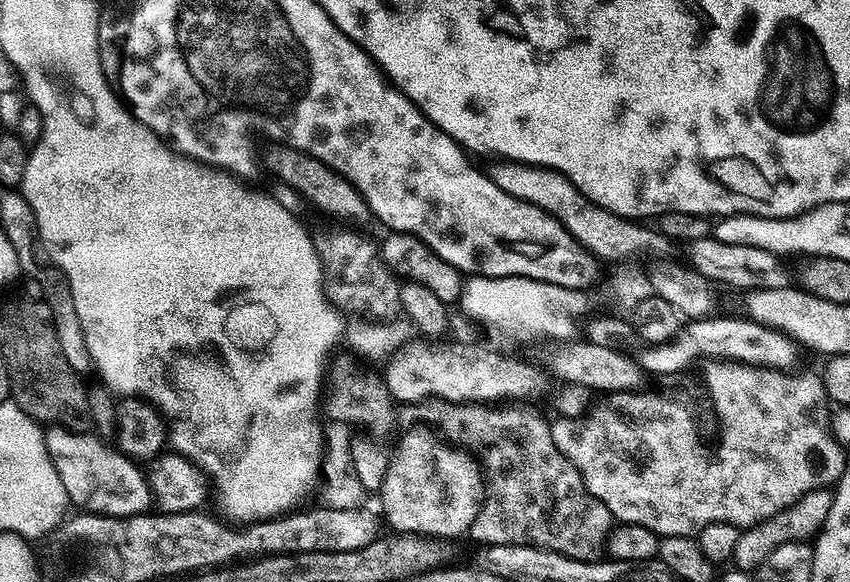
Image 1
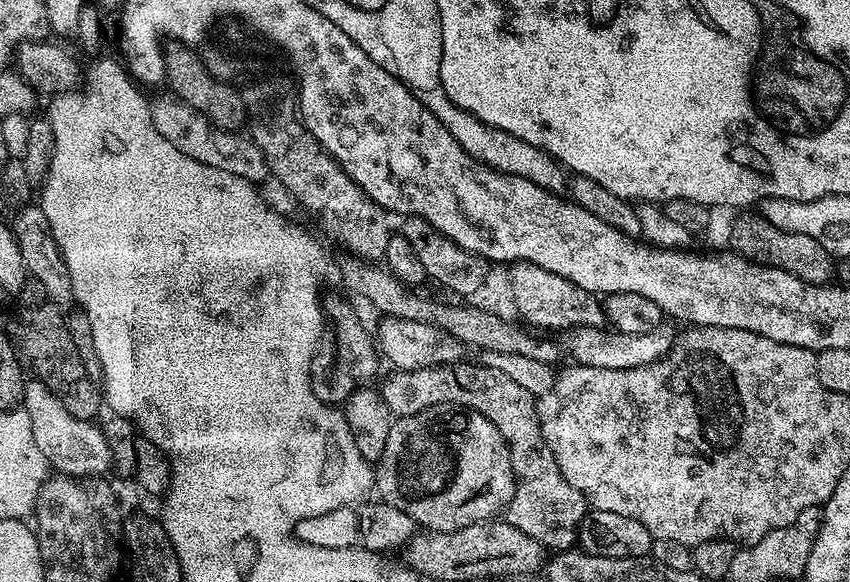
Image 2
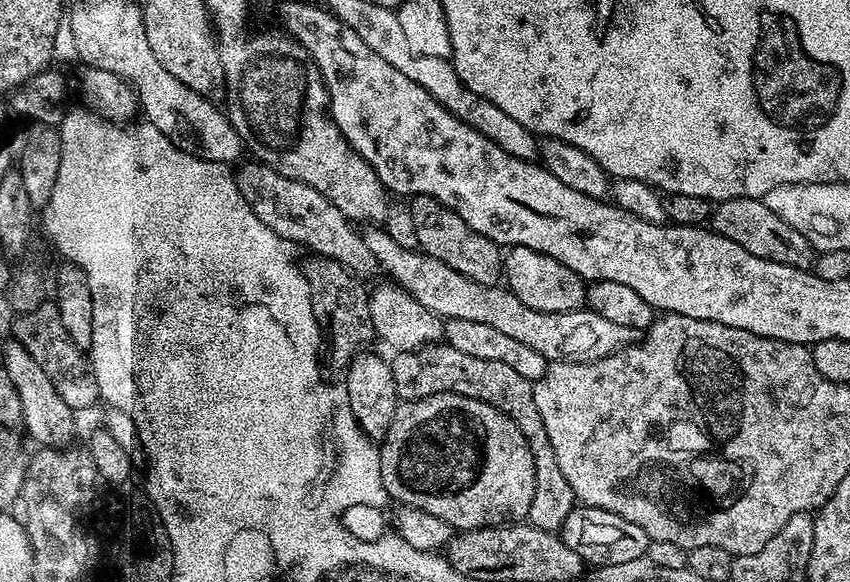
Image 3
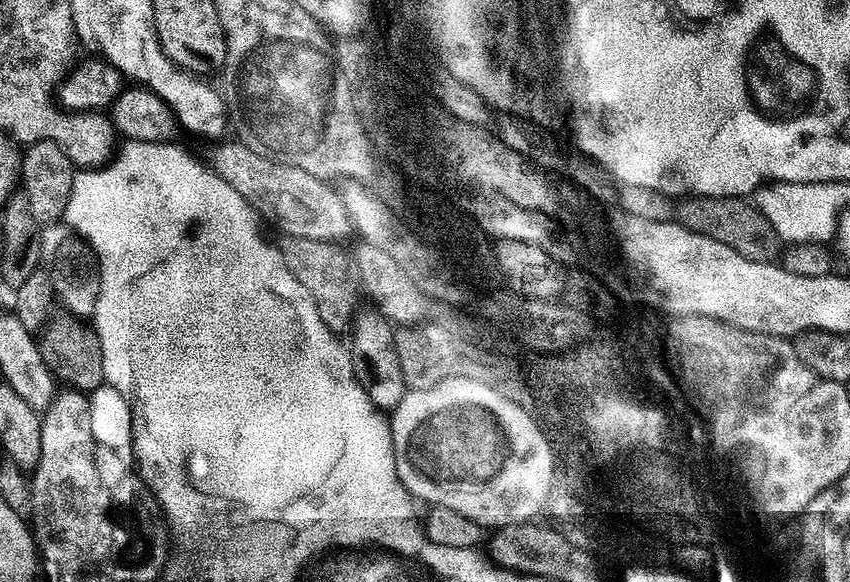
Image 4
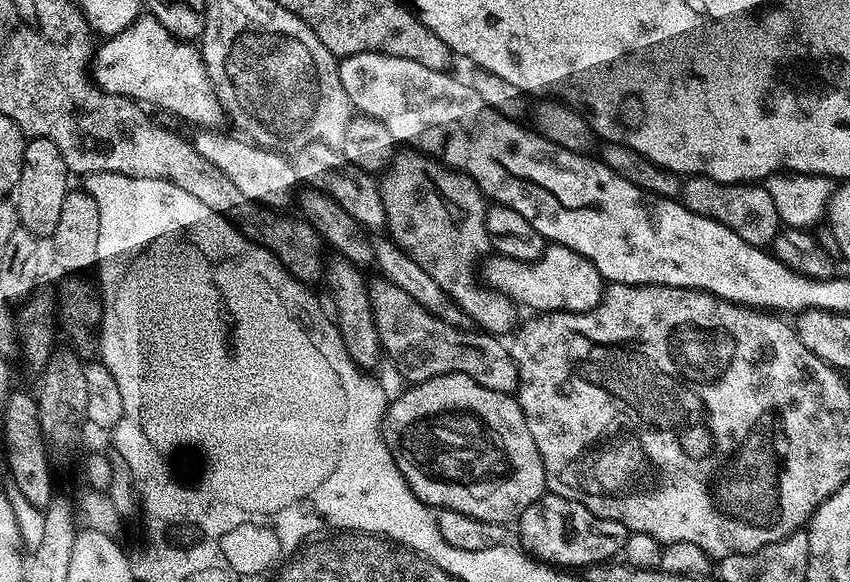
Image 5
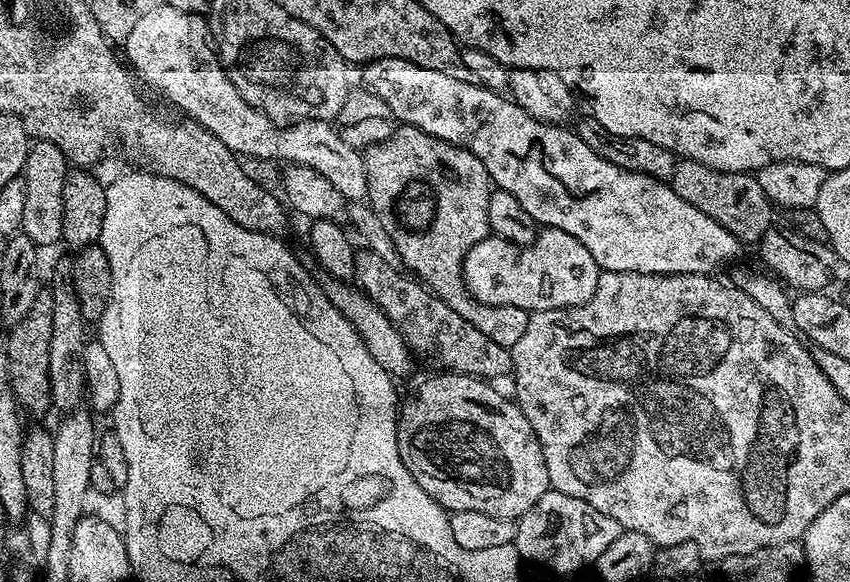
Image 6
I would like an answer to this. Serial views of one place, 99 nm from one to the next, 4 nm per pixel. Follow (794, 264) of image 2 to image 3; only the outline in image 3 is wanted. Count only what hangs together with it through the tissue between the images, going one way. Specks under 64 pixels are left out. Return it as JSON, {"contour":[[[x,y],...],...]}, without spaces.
{"contour":[[[755,196],[721,200],[710,212],[711,231],[719,236],[730,238],[730,242],[738,242],[742,250],[750,250],[758,258],[766,258],[770,262],[789,264],[792,268],[811,269],[814,264],[814,249],[811,242],[798,230],[786,226],[774,210],[766,207],[763,199]]]}

